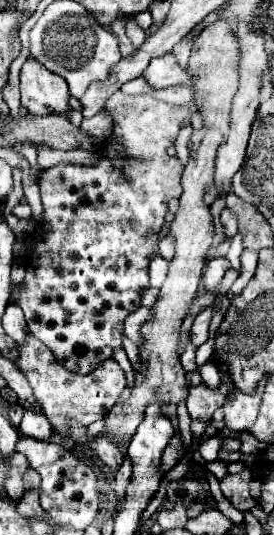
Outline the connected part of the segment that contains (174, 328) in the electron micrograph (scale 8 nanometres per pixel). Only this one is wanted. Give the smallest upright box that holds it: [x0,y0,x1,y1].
[103,19,241,441]

